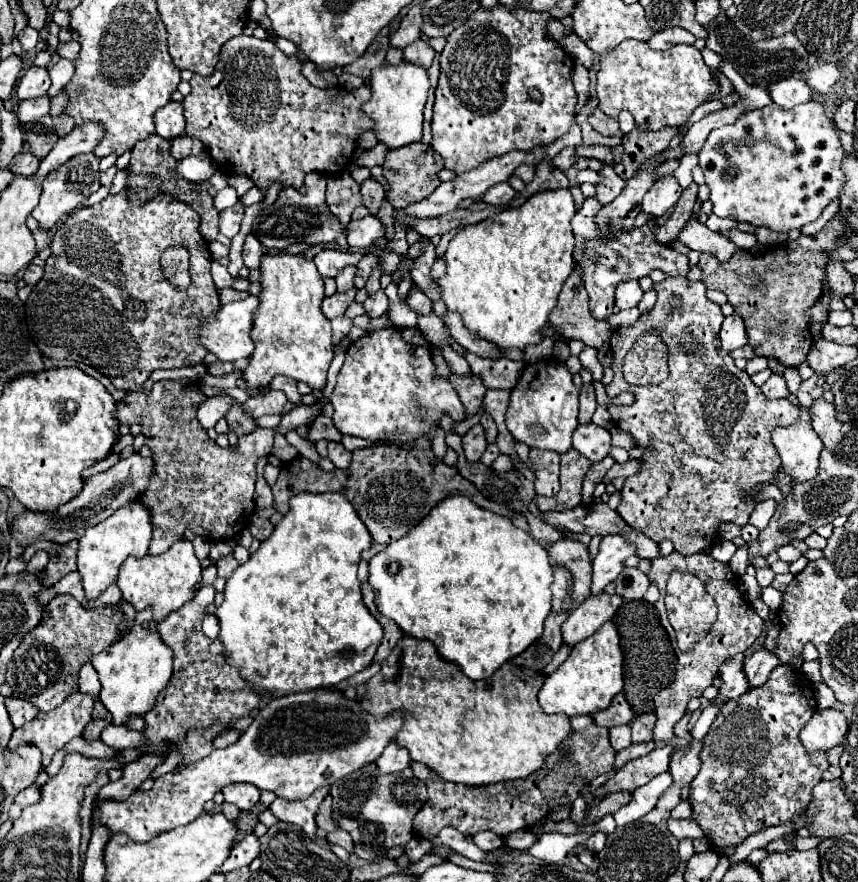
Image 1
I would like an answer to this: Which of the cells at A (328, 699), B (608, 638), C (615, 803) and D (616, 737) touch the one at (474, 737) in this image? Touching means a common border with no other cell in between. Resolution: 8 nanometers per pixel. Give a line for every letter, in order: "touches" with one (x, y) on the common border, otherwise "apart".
A: touches (383, 716)
B: touches (542, 708)
C: apart
D: apart

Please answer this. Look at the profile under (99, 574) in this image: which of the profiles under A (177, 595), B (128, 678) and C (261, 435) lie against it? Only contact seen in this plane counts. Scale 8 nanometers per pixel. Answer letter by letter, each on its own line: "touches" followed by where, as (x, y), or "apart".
A: touches (126, 560)
B: apart
C: touches (150, 522)

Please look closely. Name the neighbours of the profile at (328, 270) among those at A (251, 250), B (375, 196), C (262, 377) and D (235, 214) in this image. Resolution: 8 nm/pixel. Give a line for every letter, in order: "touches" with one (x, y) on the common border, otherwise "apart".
A: apart
B: apart
C: touches (317, 270)
D: apart

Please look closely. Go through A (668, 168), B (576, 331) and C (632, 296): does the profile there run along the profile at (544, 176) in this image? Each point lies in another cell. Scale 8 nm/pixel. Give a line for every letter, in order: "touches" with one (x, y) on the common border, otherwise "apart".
A: apart
B: apart
C: apart

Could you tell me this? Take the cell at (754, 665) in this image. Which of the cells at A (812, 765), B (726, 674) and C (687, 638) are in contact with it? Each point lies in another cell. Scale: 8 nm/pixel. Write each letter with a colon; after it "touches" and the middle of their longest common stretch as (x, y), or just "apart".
A: touches (766, 680)
B: touches (743, 672)
C: apart

